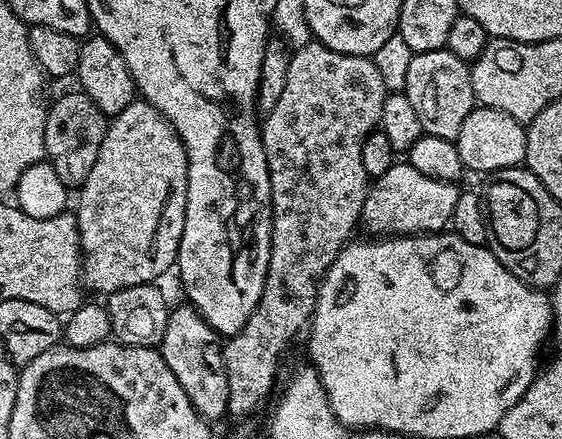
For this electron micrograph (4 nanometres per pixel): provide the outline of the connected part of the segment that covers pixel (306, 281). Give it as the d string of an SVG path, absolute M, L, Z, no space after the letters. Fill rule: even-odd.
M316 40L309 41L305 46L292 51L289 67L287 68L287 84L279 96L279 101L275 103L275 108L271 108L264 115L263 125L261 126L261 139L267 156L267 168L271 180L271 200L273 201L273 227L271 228L271 252L267 264L267 280L263 284L263 296L259 296L259 304L255 304L255 312L251 312L247 324L243 324L243 328L239 328L239 332L232 335L224 343L221 352L221 365L227 376L227 400L229 401L227 414L230 419L232 417L245 418L256 406L264 404L265 397L272 390L273 381L277 378L277 357L288 348L289 341L300 330L302 333L306 329L307 323L313 316L313 306L317 302L317 290L321 286L321 278L335 260L335 256L339 256L342 246L354 237L353 229L358 229L365 197L371 185L369 174L363 168L363 144L369 134L380 127L383 100L387 93L385 81L387 81L386 75L379 72L379 68L373 63L372 57L363 54L335 52Z

